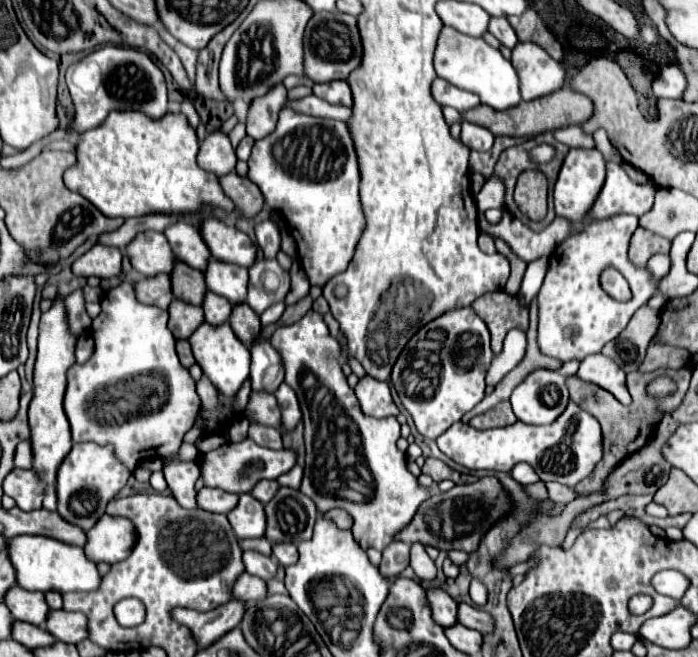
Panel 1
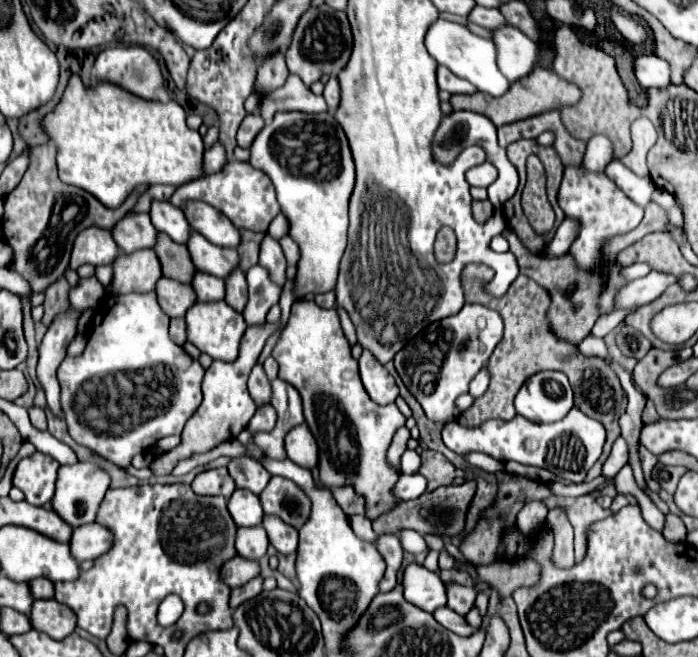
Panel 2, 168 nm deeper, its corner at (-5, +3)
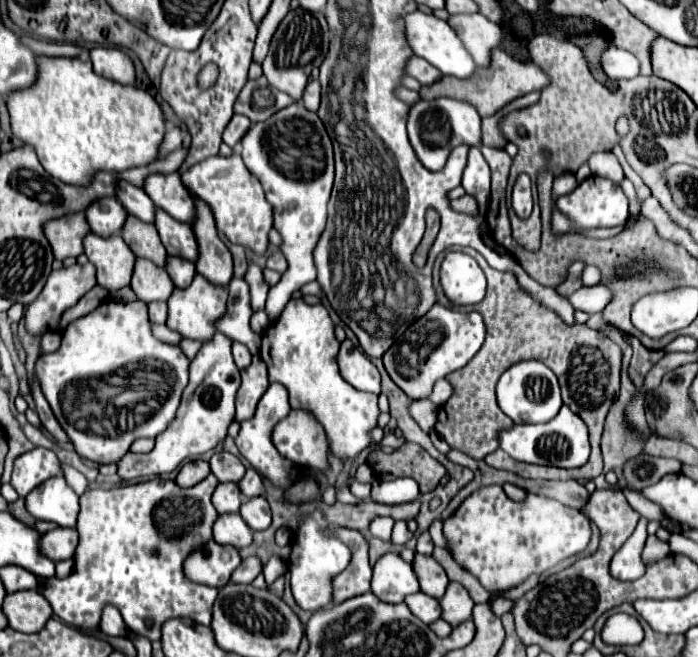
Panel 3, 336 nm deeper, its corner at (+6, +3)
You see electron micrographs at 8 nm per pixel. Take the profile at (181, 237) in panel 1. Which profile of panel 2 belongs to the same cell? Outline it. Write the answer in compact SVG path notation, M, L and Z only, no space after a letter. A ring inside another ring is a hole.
M154 201L150 209L150 217L152 217L152 225L160 233L166 233L172 241L180 245L188 245L192 227L188 225L186 215L180 213L180 209L176 209L174 205L168 205L168 201Z

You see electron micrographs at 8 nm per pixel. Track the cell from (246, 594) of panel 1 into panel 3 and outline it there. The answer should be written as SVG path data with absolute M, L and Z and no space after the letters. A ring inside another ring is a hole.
M213 539L195 549L185 559L185 577L195 583L221 587L227 585L231 573L241 563L239 551L233 545L219 545Z

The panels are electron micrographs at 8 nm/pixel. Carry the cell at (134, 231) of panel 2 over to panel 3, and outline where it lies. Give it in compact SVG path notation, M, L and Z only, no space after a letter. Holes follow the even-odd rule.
M101 197L85 209L85 217L89 223L89 229L101 237L109 237L113 233L121 231L121 225L127 217L127 211L115 197Z

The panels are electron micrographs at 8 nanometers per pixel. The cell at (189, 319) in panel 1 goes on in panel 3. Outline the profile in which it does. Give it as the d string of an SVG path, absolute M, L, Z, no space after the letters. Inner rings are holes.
M135 259L131 289L141 301L149 303L149 301L167 301L175 285L165 273L165 269L153 265L149 259Z

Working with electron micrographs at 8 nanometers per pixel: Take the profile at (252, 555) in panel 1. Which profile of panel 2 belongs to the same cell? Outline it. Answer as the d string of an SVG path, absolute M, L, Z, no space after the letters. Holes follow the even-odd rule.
M264 527L256 529L238 529L236 533L236 551L240 557L250 561L260 561L268 551L268 535Z

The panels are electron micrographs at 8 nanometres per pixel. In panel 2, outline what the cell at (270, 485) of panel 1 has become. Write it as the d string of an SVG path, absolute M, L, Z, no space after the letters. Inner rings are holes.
M248 457L230 459L228 471L234 477L238 489L248 489L248 491L252 491L256 495L260 495L266 489L268 481L272 477L260 463L252 461Z

